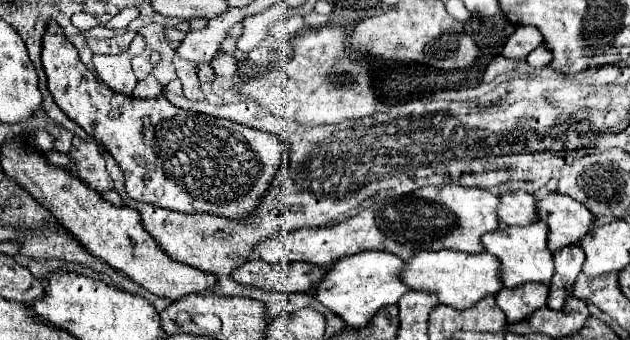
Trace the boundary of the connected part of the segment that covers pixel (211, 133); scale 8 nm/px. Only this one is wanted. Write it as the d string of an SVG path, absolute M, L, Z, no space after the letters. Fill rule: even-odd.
M49 21L49 29L45 29L43 35L41 63L47 75L47 87L55 103L69 119L81 125L91 137L97 139L97 143L101 143L113 155L125 175L127 195L135 201L153 203L157 207L181 213L205 211L221 217L243 219L249 217L259 205L263 193L273 181L275 171L283 163L283 141L277 135L255 131L233 121L179 109L171 105L163 95L157 95L153 99L135 99L111 91L105 83L99 83L97 77L81 63L77 49L63 35L61 27L57 27L57 23L53 21Z

